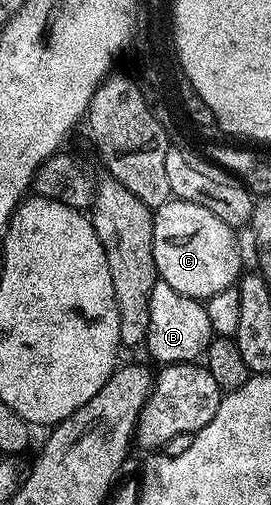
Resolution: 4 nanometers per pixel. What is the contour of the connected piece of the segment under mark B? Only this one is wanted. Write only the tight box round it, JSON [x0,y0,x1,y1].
[145,281,212,364]

